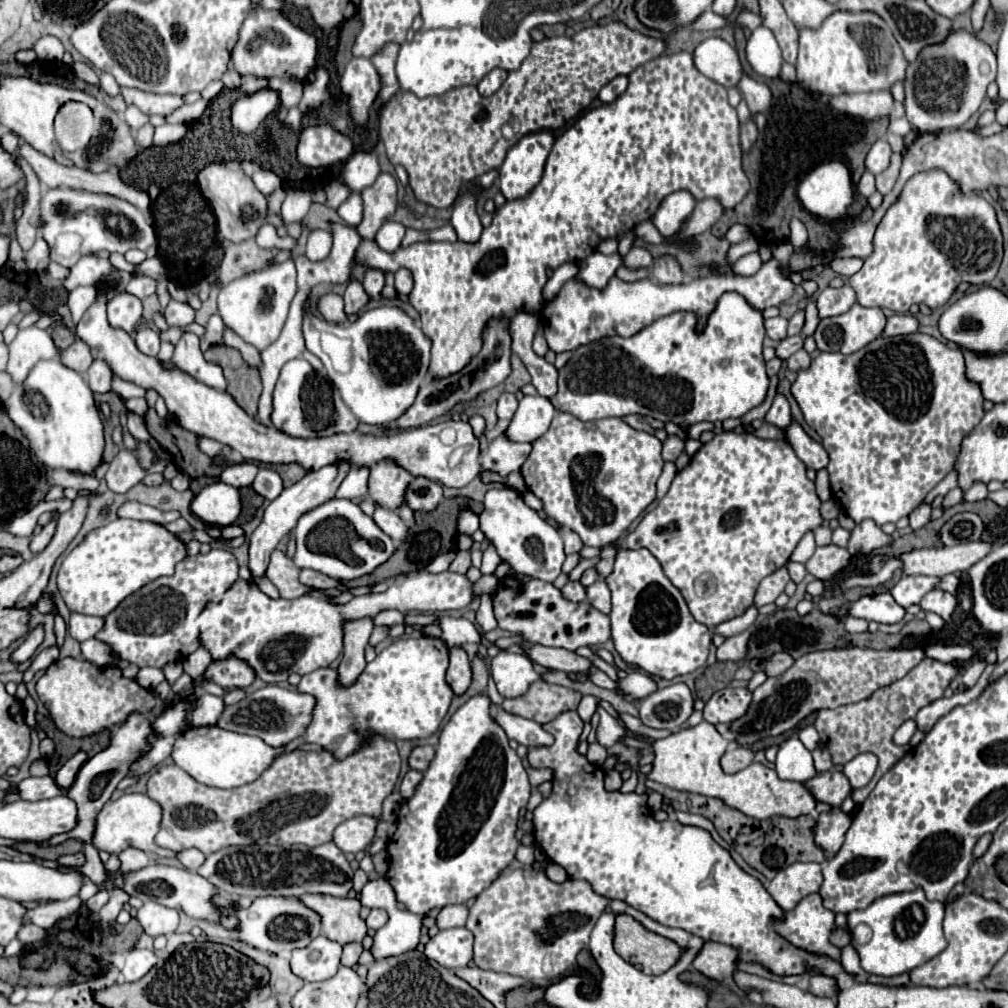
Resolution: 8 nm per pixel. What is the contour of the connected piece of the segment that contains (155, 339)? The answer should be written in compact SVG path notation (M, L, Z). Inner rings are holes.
M143 327L143 329L139 329L139 331L135 333L135 343L137 343L139 351L143 351L145 355L155 357L157 351L159 351L161 339L159 339L159 333L157 333L157 331L153 331L153 329L149 329L149 327Z

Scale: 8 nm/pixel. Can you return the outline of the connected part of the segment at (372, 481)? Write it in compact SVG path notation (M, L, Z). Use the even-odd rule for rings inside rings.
M375 463L369 475L367 495L375 501L375 505L385 509L399 509L405 505L405 491L411 483L411 475L407 471L399 471L399 467L391 467L391 463Z

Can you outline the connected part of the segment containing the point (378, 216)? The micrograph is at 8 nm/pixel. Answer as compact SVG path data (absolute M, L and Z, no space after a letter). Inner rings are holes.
M379 173L377 181L361 191L363 219L355 227L363 239L373 239L379 227L397 209L397 179L391 173Z

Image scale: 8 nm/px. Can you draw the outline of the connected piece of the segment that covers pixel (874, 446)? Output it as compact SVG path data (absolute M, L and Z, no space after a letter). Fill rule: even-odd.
M923 333L877 337L851 355L819 353L807 369L799 371L791 393L807 425L819 433L829 455L827 471L831 475L833 499L855 523L873 519L879 527L907 517L953 471L961 441L977 427L985 413L979 383L965 375L963 353Z

